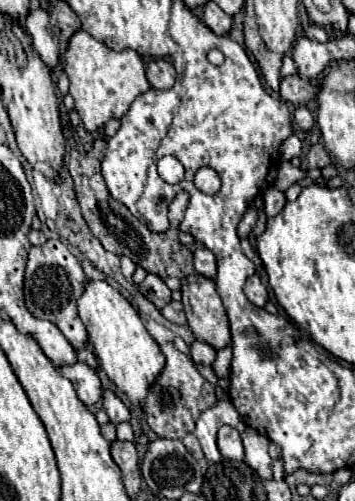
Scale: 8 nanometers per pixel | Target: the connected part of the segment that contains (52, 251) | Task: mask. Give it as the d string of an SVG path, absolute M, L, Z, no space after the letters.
M49 239L47 243L29 249L27 271L25 271L27 309L39 319L47 319L47 321L55 323L75 349L83 347L87 341L85 325L77 315L77 299L85 291L85 283L87 283L87 279L83 275L79 261L71 255L67 245L61 243L61 239Z

